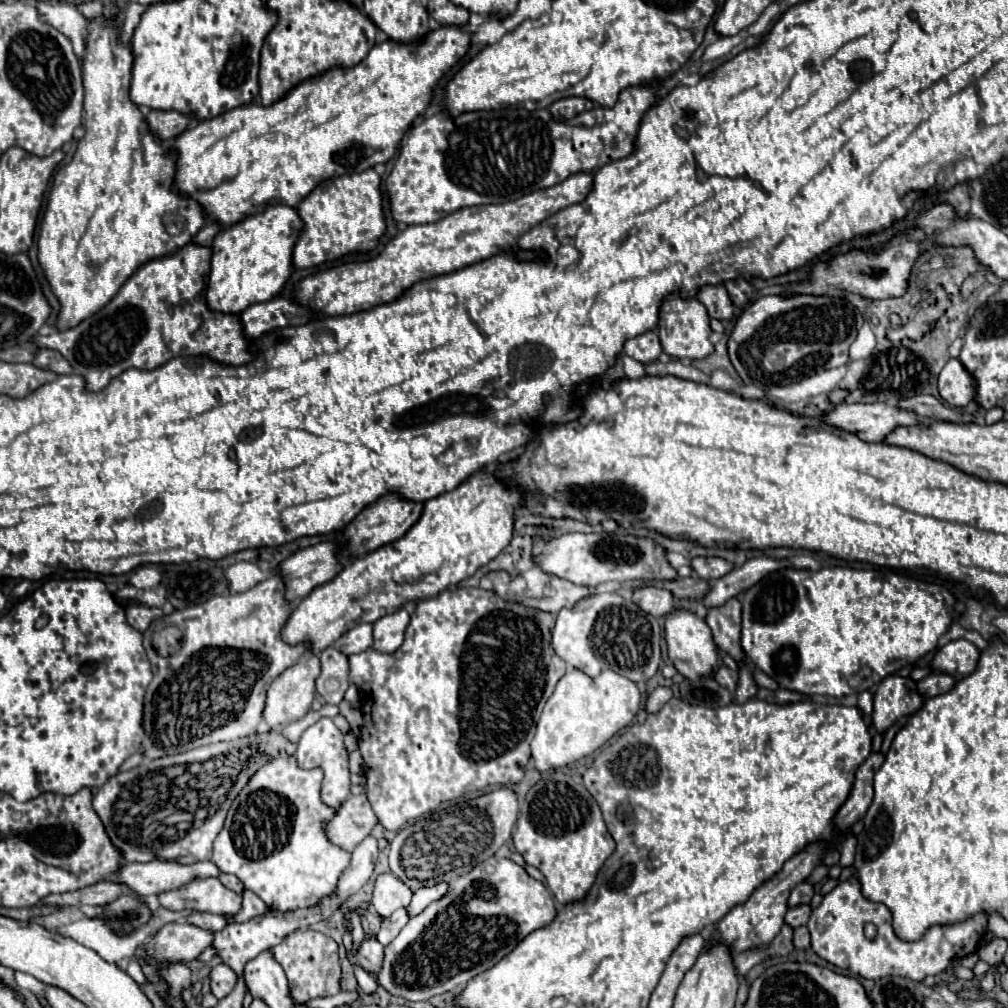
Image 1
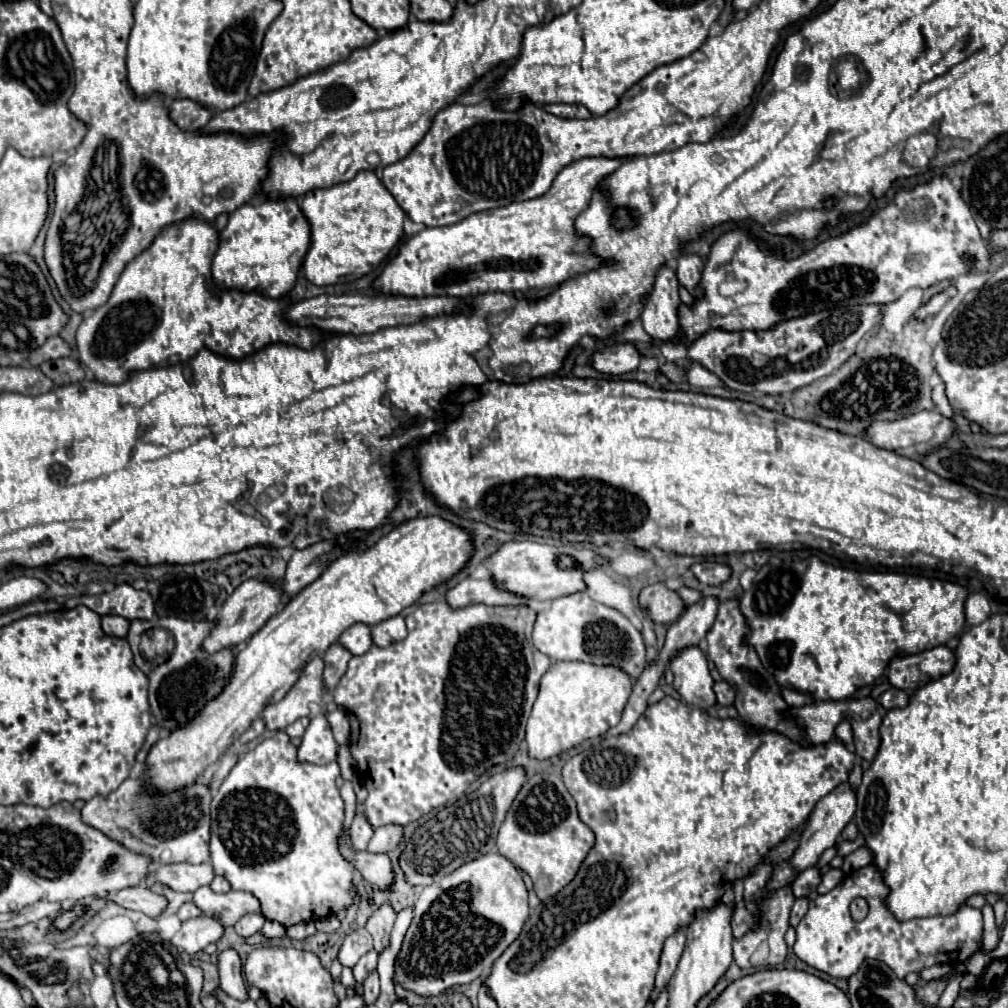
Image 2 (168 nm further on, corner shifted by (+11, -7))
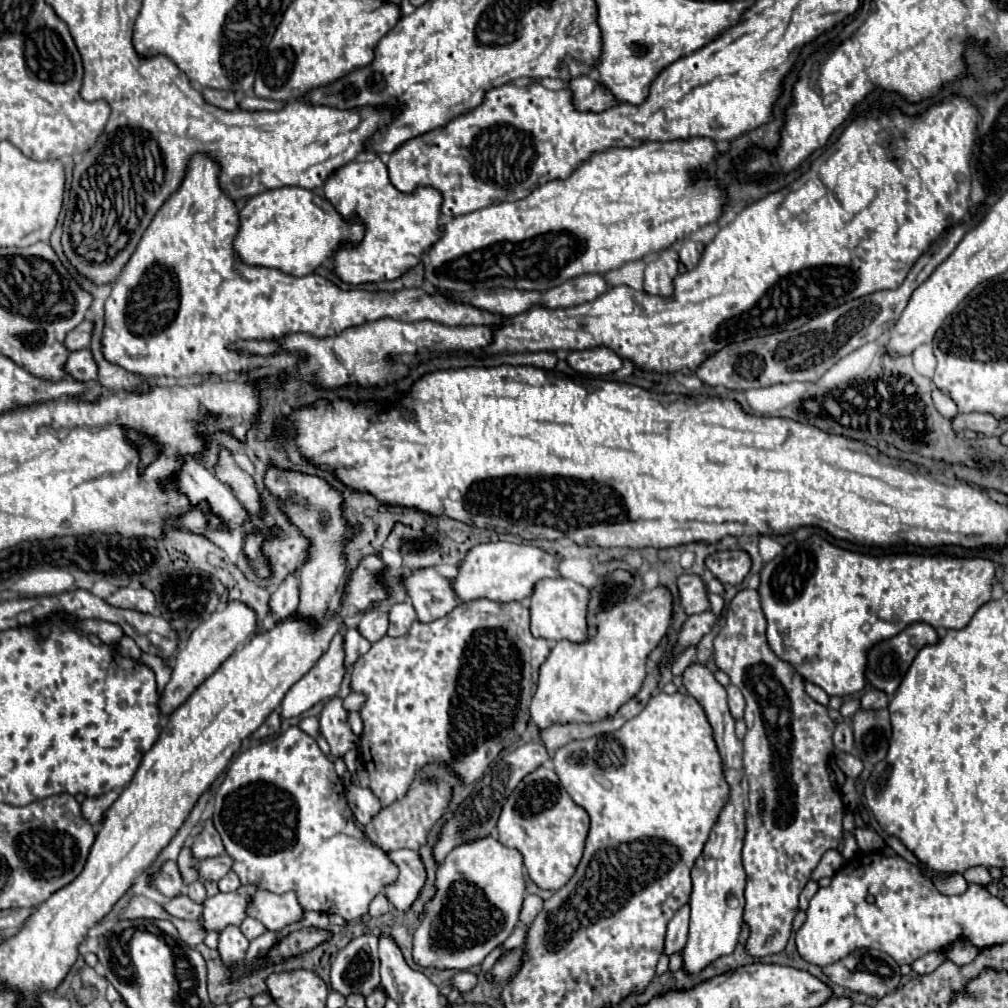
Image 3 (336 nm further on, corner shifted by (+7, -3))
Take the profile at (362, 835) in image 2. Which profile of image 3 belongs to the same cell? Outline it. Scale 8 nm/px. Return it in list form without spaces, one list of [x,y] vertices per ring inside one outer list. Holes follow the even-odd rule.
[[[349,784],[345,787],[345,796],[353,814],[355,814],[355,820],[361,826],[365,826],[381,810],[379,798],[369,788]]]

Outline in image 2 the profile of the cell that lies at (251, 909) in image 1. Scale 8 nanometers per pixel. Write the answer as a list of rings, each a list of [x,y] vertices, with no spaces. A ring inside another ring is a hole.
[[[245,914],[237,924],[235,924],[235,930],[239,936],[251,936],[255,932],[259,932],[263,928],[263,922],[265,918],[261,914]]]

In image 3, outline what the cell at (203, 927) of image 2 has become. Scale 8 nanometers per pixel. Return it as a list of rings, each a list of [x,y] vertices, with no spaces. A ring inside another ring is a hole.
[[[241,884],[235,892],[219,892],[203,902],[203,926],[205,930],[221,932],[225,924],[241,924],[247,916],[247,908],[259,888],[255,884]]]

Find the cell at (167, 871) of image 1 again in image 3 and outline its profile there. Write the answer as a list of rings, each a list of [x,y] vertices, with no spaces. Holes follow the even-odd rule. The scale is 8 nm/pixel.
[[[223,854],[223,856],[215,856],[215,858],[207,858],[199,864],[199,876],[201,880],[221,880],[233,866],[233,860],[229,854]]]

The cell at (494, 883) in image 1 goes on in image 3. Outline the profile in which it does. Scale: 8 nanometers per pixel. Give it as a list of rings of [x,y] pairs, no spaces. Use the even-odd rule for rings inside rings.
[[[493,836],[475,838],[453,848],[437,870],[437,894],[425,904],[421,926],[413,936],[413,960],[419,966],[469,970],[513,932],[523,896],[523,856]]]

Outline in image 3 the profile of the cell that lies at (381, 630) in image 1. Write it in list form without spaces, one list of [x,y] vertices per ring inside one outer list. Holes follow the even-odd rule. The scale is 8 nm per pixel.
[[[407,602],[395,604],[389,610],[389,636],[403,636],[405,632],[409,632],[411,624],[417,620],[415,608]]]

